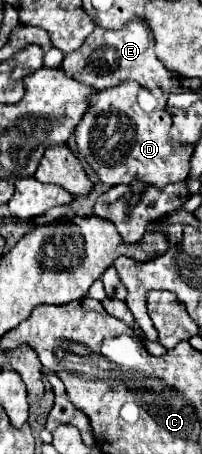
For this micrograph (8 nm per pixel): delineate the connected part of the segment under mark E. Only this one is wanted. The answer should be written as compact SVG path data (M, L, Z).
M132 19L124 25L124 29L118 31L106 31L106 29L96 26L93 33L85 40L84 45L89 47L89 51L93 52L98 48L98 57L94 57L94 53L90 57L82 57L80 51L68 53L62 61L62 69L68 77L86 83L90 87L94 87L96 91L104 91L108 87L116 87L122 81L136 81L140 86L153 90L160 87L166 87L170 84L170 80L181 78L178 73L168 71L160 62L154 53L155 40L148 25L140 19Z

